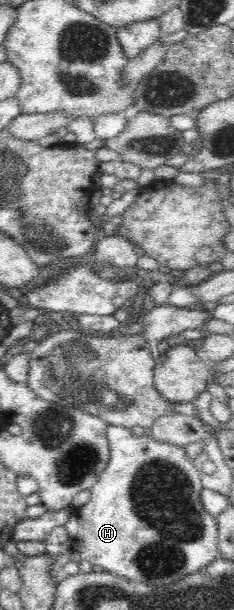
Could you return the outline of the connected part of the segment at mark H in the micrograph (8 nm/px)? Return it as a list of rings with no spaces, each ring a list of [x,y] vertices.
[[[108,426],[106,429],[106,438],[110,444],[110,461],[108,467],[101,473],[101,478],[90,488],[91,498],[88,503],[78,508],[71,507],[70,518],[67,518],[65,527],[67,534],[70,535],[69,544],[73,550],[79,552],[82,561],[88,561],[95,566],[99,566],[101,570],[119,576],[124,576],[128,580],[136,580],[144,582],[151,586],[161,586],[171,584],[175,580],[181,580],[183,576],[197,573],[199,570],[205,569],[211,562],[218,557],[218,523],[214,516],[211,516],[200,501],[200,492],[202,490],[202,478],[199,471],[195,469],[195,465],[187,459],[183,447],[169,446],[167,443],[159,443],[152,438],[150,432],[144,434],[135,434],[135,430],[123,428],[121,426]]]

